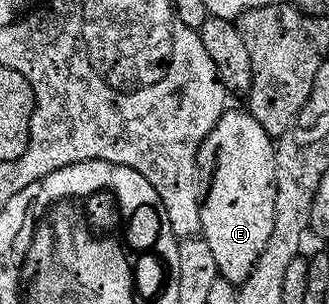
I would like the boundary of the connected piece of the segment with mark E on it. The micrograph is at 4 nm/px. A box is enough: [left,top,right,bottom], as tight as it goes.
[196,109,276,285]

